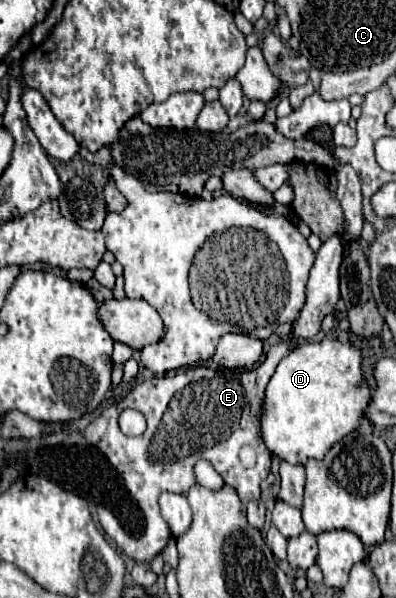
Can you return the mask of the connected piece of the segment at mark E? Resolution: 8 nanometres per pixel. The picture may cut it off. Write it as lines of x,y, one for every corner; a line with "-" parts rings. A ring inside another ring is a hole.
349,164
337,168
337,198
345,212
345,232
343,236
333,236
323,242
311,268
305,288
305,304
297,320
293,322
291,336
281,340
279,344
273,344
267,352
265,362
261,362
255,370
211,370
205,366
187,368
185,374
175,374
175,382
173,376
147,378
125,396
119,408
103,410
103,414
85,428
85,438
109,458
113,468
129,486
131,498
141,498
141,514
133,514
133,518
129,518
131,524
121,524
119,518
99,518
103,530
133,560
149,562
167,546
171,530
159,514
157,500
161,492
185,494
195,484
193,464
199,458
211,460
219,476
237,490
245,504
251,500
259,500
259,484
271,470
271,452
263,444
261,436
261,408
267,382
275,374
281,358
287,356
301,340
313,338
321,330
321,320
327,314
335,314
335,304
339,300
339,264
343,246
347,238
359,238
365,222
361,182
357,172
353,172
-
123,408
135,408
145,416
145,434
131,438
119,430
117,414
-
241,448
253,450
255,462
251,462
249,468
245,468
239,460

